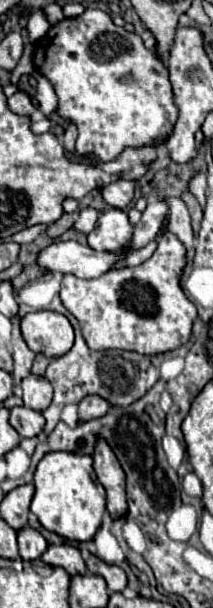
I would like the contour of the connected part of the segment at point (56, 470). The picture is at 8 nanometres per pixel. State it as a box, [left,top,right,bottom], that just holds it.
[32,452,106,542]

